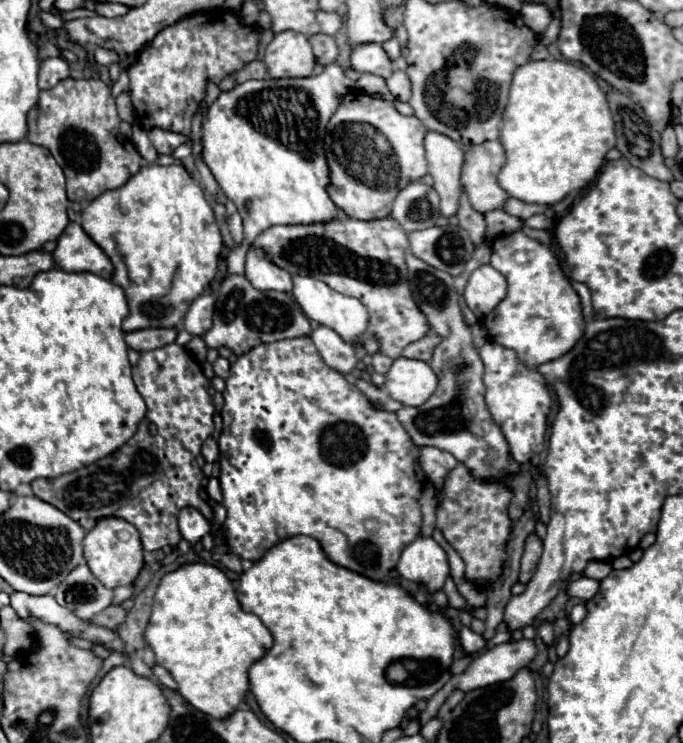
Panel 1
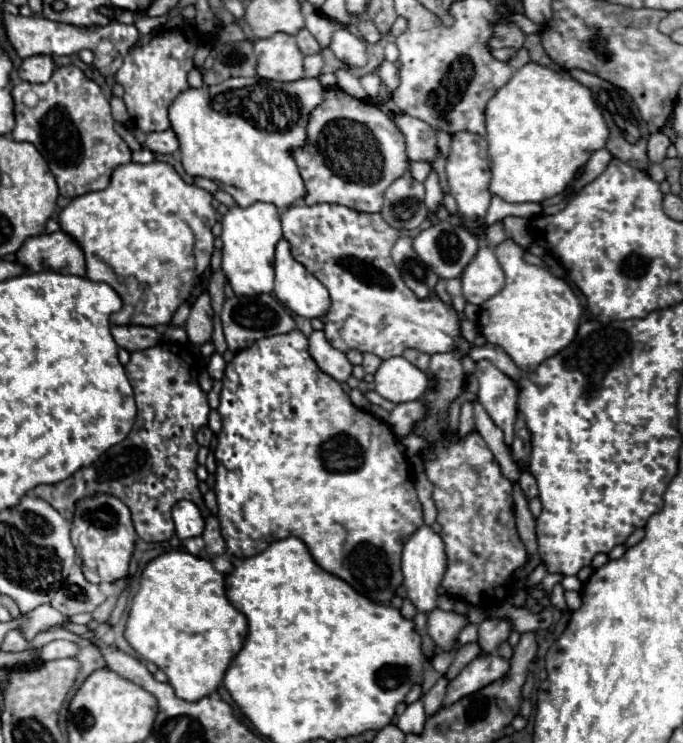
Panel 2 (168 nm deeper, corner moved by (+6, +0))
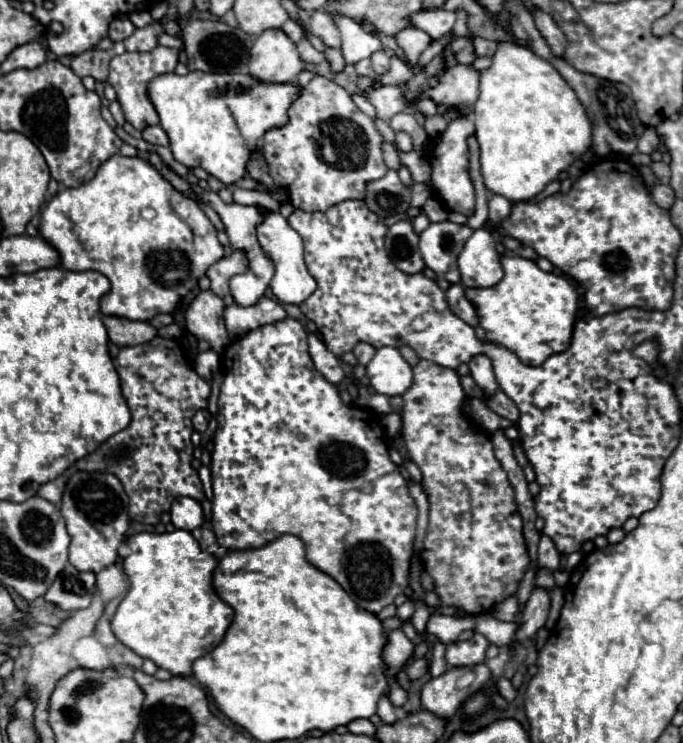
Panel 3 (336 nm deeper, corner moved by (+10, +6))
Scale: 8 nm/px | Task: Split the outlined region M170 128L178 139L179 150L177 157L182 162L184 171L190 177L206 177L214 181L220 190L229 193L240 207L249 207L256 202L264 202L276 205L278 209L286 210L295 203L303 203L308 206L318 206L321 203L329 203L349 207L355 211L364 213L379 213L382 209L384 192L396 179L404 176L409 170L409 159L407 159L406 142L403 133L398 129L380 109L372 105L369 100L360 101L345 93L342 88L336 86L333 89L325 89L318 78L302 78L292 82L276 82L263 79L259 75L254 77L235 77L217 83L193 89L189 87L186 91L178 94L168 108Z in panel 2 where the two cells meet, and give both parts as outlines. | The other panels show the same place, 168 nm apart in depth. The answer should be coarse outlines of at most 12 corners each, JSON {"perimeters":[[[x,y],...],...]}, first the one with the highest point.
{"perimeters":[[[318,78],[178,94],[177,157],[240,207],[306,188],[291,156]],[[325,89],[291,151],[301,201],[379,213],[405,137],[369,100]]]}

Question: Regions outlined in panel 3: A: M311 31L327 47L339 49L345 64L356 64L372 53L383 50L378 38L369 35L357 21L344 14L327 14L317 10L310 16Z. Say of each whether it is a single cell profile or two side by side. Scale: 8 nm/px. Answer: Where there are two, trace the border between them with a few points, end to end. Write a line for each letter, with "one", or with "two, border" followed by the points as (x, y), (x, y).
A: two, border (331, 14), (330, 16), (337, 26), (341, 37), (341, 49)

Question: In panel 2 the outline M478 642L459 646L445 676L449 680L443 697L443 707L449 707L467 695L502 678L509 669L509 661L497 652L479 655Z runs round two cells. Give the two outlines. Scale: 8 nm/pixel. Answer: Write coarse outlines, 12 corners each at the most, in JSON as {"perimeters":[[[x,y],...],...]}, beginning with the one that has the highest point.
{"perimeters":[[[478,642],[459,646],[445,676],[454,679],[479,657]],[[479,655],[449,680],[443,707],[502,678],[509,661]]]}

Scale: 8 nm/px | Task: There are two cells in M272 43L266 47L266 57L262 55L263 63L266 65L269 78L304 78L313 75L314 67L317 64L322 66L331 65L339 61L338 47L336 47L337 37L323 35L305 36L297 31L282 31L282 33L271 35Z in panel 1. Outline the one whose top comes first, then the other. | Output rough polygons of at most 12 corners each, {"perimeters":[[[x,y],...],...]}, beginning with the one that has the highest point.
{"perimeters":[[[297,31],[271,35],[262,55],[269,78],[304,78],[317,65]],[[319,32],[307,36],[317,64],[339,61],[337,37]]]}

